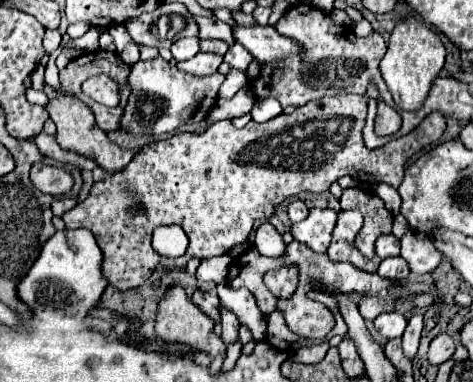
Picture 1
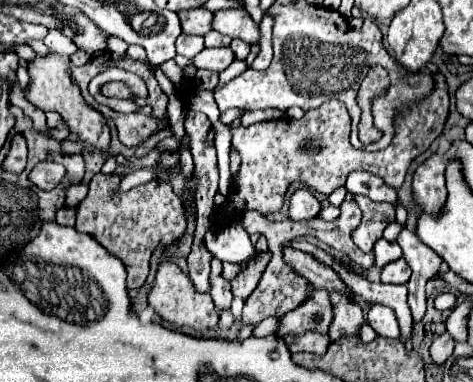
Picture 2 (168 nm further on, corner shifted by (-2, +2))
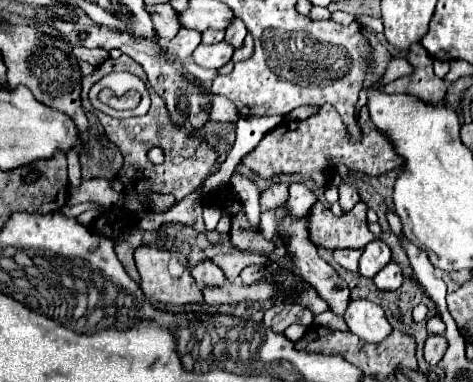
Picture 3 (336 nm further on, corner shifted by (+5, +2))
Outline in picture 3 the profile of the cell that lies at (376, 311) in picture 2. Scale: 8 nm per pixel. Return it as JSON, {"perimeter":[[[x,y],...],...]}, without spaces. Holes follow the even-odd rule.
{"perimeter":[[[365,299],[351,301],[343,319],[349,331],[365,339],[367,343],[381,343],[383,339],[387,339],[389,331],[393,331],[383,309]]]}

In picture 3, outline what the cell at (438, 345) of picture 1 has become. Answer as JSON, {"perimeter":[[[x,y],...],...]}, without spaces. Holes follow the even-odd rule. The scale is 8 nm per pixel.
{"perimeter":[[[429,335],[427,341],[425,341],[425,349],[423,351],[425,351],[425,361],[429,365],[437,365],[443,359],[445,351],[447,351],[445,337],[443,335]]]}

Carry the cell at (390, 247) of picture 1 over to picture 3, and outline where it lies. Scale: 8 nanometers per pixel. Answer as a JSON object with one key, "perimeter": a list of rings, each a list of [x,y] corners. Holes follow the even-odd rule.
{"perimeter":[[[375,239],[371,241],[365,249],[363,249],[363,255],[361,255],[361,261],[359,261],[359,273],[363,277],[373,277],[377,275],[377,271],[381,271],[387,263],[391,261],[391,249]]]}

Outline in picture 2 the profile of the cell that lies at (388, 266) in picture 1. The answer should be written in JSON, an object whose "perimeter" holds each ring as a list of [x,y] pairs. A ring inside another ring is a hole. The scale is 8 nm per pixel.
{"perimeter":[[[404,259],[392,261],[382,269],[382,283],[402,283],[406,285],[410,279],[410,267]]]}

